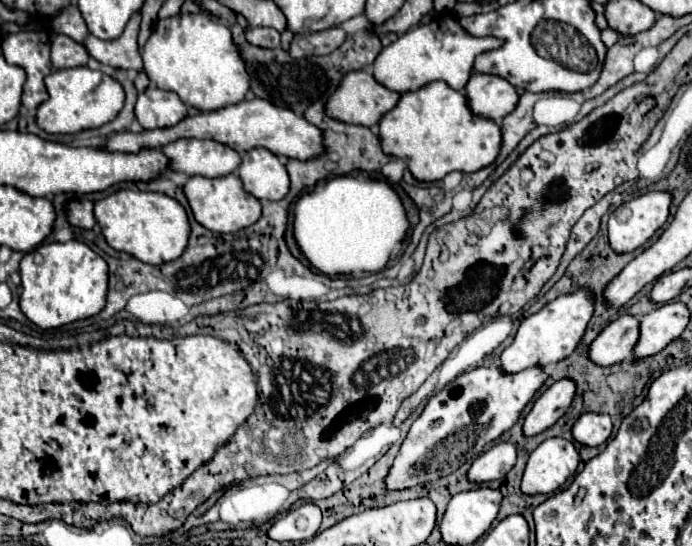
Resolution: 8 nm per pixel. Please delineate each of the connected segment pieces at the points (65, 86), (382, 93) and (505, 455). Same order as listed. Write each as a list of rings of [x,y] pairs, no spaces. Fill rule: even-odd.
[[[88,67],[60,69],[52,71],[46,79],[48,101],[44,101],[36,111],[36,125],[46,133],[62,133],[72,135],[84,129],[96,129],[104,123],[112,121],[122,105],[124,105],[124,89],[122,85],[102,71],[92,71]]]
[[[352,71],[352,73],[344,75],[344,81],[340,81],[340,85],[332,93],[332,97],[328,97],[324,113],[342,123],[364,125],[368,129],[376,129],[380,117],[384,113],[388,113],[390,109],[394,109],[398,99],[400,99],[400,93],[390,91],[384,85],[380,85],[368,71]]]
[[[498,443],[484,451],[468,469],[466,479],[470,483],[488,483],[502,479],[516,463],[516,447],[510,443]]]

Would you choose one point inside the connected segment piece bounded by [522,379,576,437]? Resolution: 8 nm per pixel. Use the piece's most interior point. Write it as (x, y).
(554, 402)

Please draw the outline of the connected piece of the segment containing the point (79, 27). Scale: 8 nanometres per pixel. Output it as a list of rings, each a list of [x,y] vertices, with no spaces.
[[[70,5],[66,7],[56,19],[52,19],[50,23],[52,31],[54,33],[60,33],[60,35],[68,35],[72,37],[76,43],[82,43],[84,37],[88,35],[88,29],[86,29],[86,23],[78,11],[76,5]]]

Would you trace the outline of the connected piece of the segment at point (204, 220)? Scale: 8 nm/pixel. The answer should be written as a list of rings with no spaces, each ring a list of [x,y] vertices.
[[[230,173],[226,177],[218,177],[218,179],[208,179],[202,175],[190,177],[184,185],[184,195],[190,203],[194,219],[210,231],[234,233],[244,227],[250,227],[262,215],[260,201],[256,197],[252,197],[250,193],[244,193],[244,189],[240,185],[240,177],[236,177],[234,173]]]

